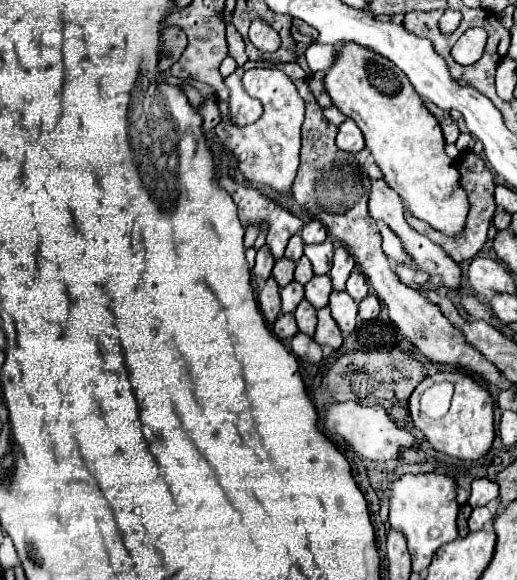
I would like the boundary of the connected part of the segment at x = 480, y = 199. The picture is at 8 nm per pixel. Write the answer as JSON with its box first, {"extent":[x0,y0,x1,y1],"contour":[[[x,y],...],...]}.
{"extent":[407,152,497,262],"contour":[[[463,152],[457,160],[457,170],[461,172],[461,186],[467,190],[469,194],[469,202],[471,202],[471,210],[469,210],[469,216],[467,216],[467,228],[465,228],[465,234],[459,236],[459,238],[447,238],[445,234],[439,234],[437,230],[431,230],[431,226],[427,226],[425,222],[419,222],[417,218],[409,216],[407,214],[407,220],[411,222],[411,226],[415,226],[415,230],[419,230],[421,234],[425,234],[427,238],[431,238],[435,244],[439,244],[451,258],[455,258],[455,262],[463,262],[463,260],[469,260],[473,258],[481,246],[485,244],[487,240],[487,228],[489,228],[489,222],[493,218],[493,214],[497,212],[497,206],[493,202],[493,188],[495,188],[495,182],[493,182],[493,174],[491,170],[487,168],[487,164],[483,162],[481,156],[475,156],[473,152]]]}

